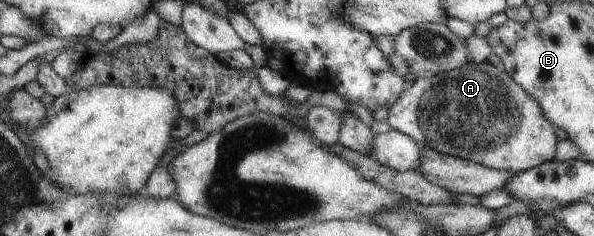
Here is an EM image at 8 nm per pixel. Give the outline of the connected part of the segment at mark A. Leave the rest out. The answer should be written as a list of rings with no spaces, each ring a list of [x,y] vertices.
[[[483,61],[479,64],[475,64],[475,62],[467,62],[463,66],[447,72],[441,71],[439,74],[419,76],[417,79],[409,83],[409,85],[410,87],[399,95],[395,104],[388,108],[388,121],[391,125],[391,129],[398,130],[403,134],[410,136],[422,146],[429,146],[429,148],[439,151],[440,153],[464,158],[465,160],[482,164],[487,168],[510,170],[518,173],[529,171],[530,168],[538,167],[539,164],[555,161],[555,150],[557,150],[559,137],[561,135],[559,129],[551,122],[551,120],[547,120],[546,114],[543,113],[542,106],[539,104],[538,100],[535,100],[535,98],[531,96],[531,94],[528,93],[526,89],[524,89],[522,85],[520,85],[506,70],[498,70],[497,66],[493,66],[487,61]]]

